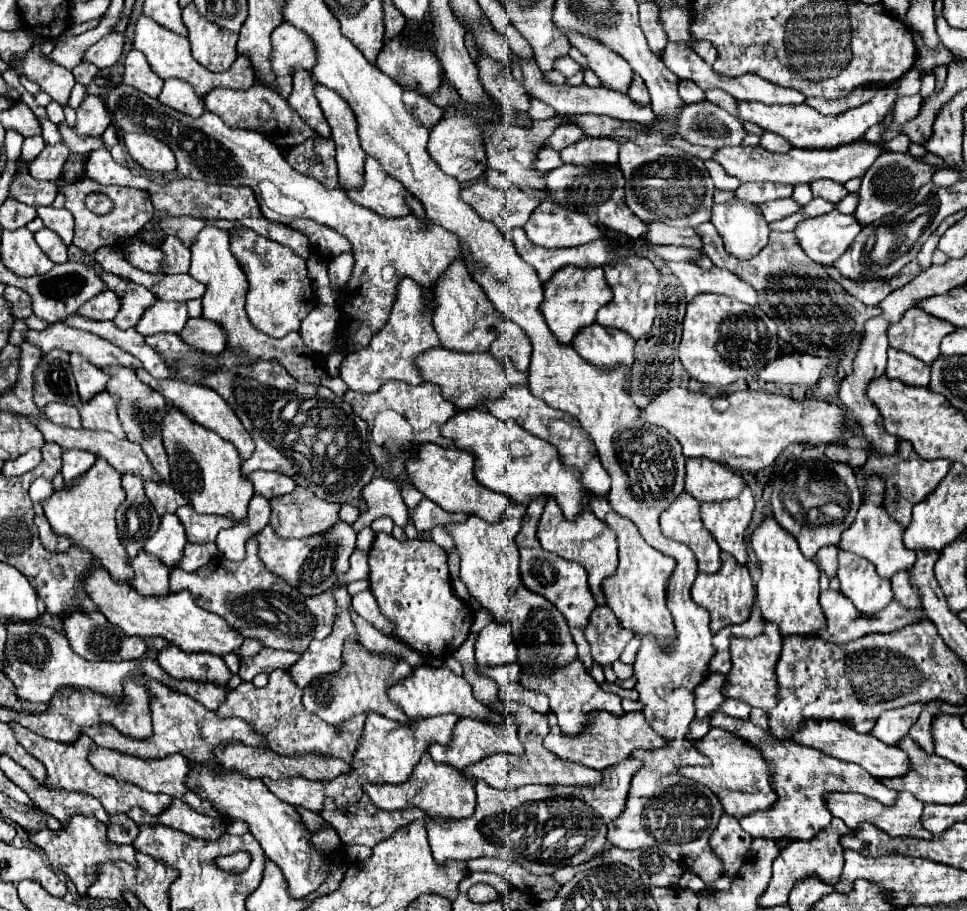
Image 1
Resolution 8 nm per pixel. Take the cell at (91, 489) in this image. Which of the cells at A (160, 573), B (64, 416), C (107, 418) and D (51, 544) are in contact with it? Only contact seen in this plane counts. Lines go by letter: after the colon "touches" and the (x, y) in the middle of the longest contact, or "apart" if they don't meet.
A: touches (132, 571)
B: apart
C: apart
D: touches (56, 532)

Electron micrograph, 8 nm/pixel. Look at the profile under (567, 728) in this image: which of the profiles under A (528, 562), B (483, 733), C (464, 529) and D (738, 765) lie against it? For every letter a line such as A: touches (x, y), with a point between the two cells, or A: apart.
A: touches (583, 665)
B: apart
C: touches (548, 674)
D: apart

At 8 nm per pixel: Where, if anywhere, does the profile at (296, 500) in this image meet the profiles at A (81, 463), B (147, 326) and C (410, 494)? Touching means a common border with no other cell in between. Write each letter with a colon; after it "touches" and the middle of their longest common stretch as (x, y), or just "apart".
A: apart
B: apart
C: apart

